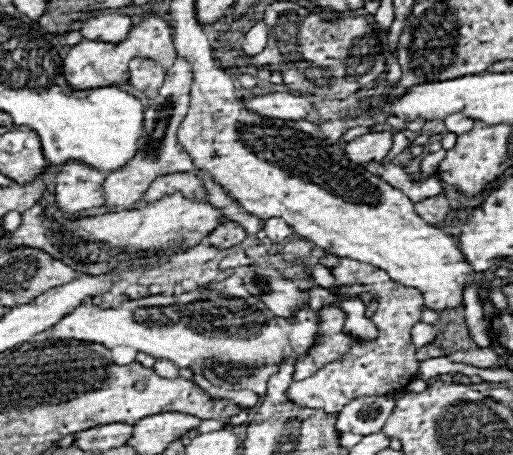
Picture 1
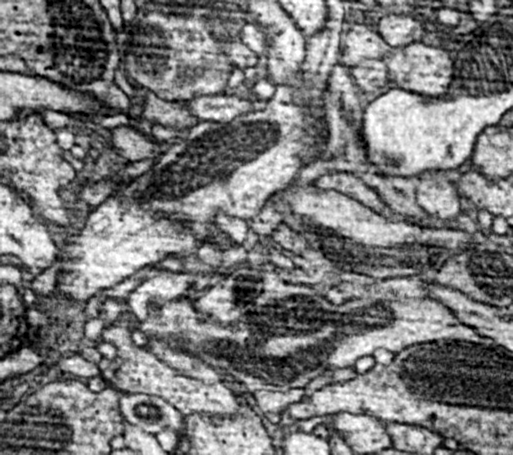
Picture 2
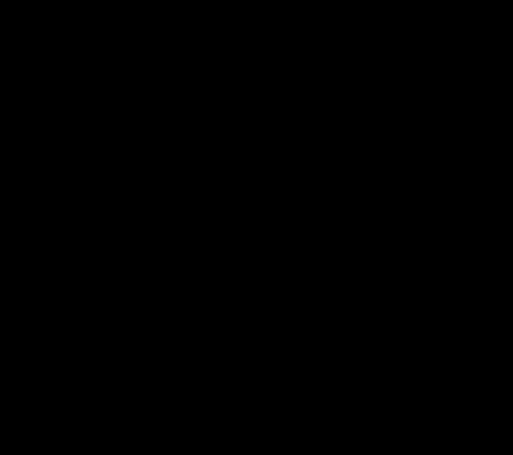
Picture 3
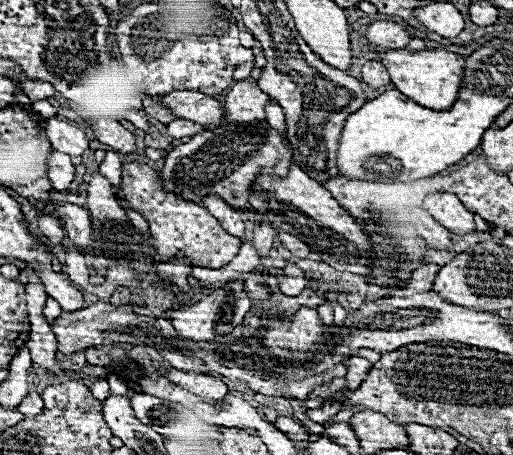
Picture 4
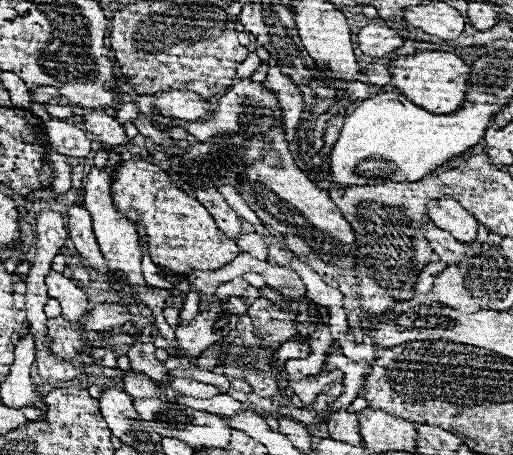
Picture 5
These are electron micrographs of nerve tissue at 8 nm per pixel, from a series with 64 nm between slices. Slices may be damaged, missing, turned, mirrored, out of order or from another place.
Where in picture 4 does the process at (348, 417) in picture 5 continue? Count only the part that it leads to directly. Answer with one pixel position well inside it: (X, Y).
(343, 434)

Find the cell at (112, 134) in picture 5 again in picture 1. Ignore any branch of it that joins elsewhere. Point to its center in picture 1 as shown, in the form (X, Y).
(369, 149)

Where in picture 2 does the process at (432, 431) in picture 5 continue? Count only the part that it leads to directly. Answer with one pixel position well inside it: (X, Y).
(418, 440)

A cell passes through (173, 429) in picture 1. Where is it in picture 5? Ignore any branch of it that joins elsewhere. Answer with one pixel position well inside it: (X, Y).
(379, 432)

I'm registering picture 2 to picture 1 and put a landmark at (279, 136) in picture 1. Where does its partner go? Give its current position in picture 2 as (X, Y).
(233, 136)

